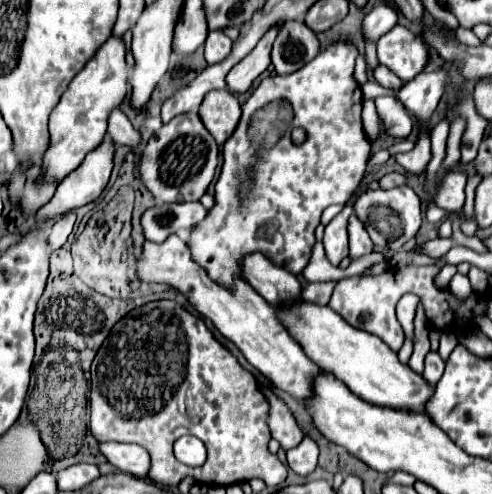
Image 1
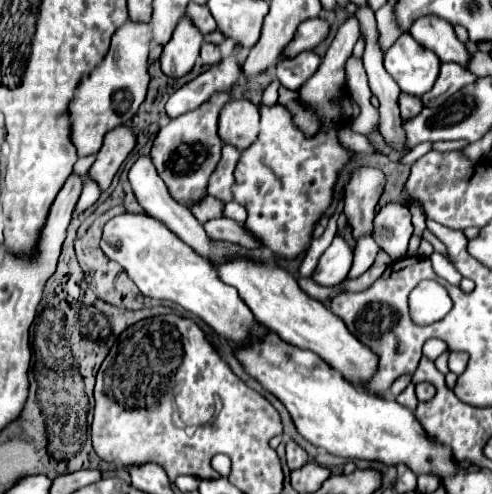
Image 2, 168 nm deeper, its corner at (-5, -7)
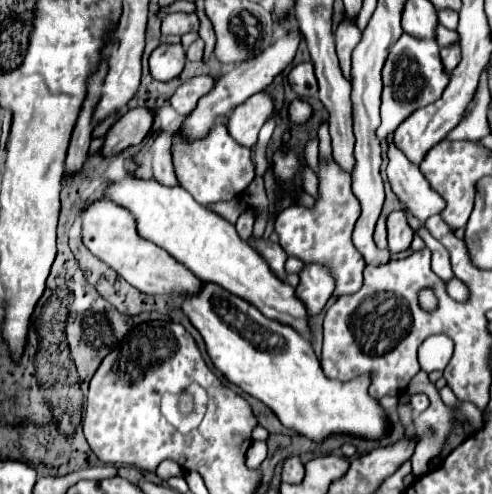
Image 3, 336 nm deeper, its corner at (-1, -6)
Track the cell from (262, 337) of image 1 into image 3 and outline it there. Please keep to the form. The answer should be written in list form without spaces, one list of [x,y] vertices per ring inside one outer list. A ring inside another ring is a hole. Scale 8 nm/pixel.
[[[105,199],[93,201],[91,205],[87,205],[87,209],[79,211],[79,221],[85,247],[139,291],[145,291],[149,295],[179,295],[181,291],[199,291],[201,281],[191,275],[189,269],[181,267],[181,263],[177,263],[167,251],[161,251],[161,247],[157,247],[155,243],[149,243],[147,239],[141,239],[141,235],[137,235],[133,215],[129,215],[129,211],[125,211],[123,207],[117,207],[115,203],[109,203]]]

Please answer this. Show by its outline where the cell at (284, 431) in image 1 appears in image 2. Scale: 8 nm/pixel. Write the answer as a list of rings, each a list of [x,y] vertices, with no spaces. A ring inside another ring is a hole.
[[[287,440],[287,466],[289,466],[291,470],[295,470],[295,468],[301,468],[307,460],[309,460],[307,452],[305,452],[297,442]]]

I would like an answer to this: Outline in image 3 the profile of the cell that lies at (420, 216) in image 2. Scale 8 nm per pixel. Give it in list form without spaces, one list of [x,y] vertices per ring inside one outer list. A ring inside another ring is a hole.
[[[389,139],[389,165],[387,177],[393,193],[407,205],[407,209],[425,223],[429,217],[439,215],[445,209],[445,199],[429,185],[419,167],[409,167],[409,161],[393,147]]]

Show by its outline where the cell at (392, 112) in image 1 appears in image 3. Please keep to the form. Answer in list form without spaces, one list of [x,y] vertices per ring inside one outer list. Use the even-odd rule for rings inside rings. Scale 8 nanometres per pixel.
[[[345,17],[337,31],[335,31],[335,39],[337,39],[337,57],[339,57],[339,63],[341,63],[341,69],[343,69],[343,75],[349,79],[349,67],[351,67],[351,53],[353,53],[353,47],[359,43],[361,39],[361,31],[357,27],[357,21],[355,17]]]

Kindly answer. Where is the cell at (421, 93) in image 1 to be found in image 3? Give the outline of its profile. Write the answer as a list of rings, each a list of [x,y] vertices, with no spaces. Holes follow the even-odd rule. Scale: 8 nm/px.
[[[449,45],[441,49],[441,59],[445,63],[447,71],[453,71],[457,67],[457,63],[461,61],[461,47],[459,45]]]

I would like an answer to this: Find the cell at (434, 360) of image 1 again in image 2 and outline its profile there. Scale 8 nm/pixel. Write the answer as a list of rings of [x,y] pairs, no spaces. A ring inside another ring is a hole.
[[[429,382],[417,384],[417,398],[419,398],[419,402],[427,402],[433,396],[435,396],[435,386],[433,384],[429,384]]]

